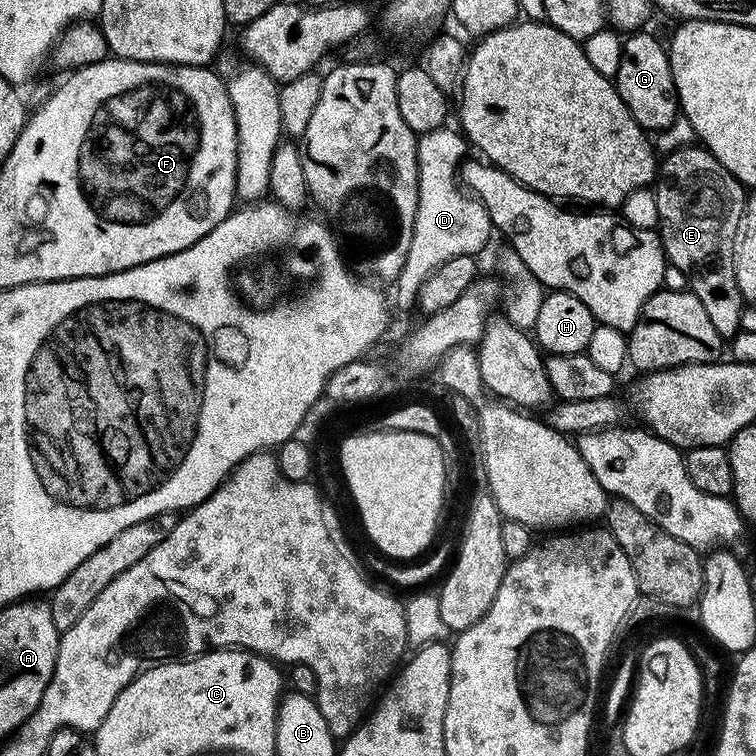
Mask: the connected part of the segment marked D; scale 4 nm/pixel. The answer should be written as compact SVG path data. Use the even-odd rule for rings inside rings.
M445 126L433 132L425 132L417 139L418 210L414 218L414 234L410 238L410 254L406 254L406 262L394 281L396 300L404 308L409 307L411 309L413 307L416 291L420 288L421 281L432 273L435 268L459 256L480 254L480 251L487 246L488 239L494 236L492 220L483 204L476 199L475 195L469 194L458 183L460 165L466 156L464 148L466 149L465 137L452 126Z

